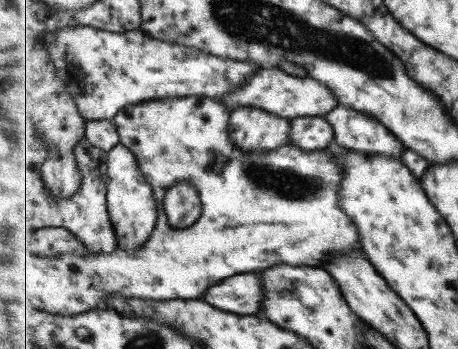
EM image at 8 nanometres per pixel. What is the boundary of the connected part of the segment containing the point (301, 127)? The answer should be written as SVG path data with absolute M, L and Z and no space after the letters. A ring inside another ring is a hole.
M299 117L291 123L289 143L304 150L327 150L335 142L333 125L321 117Z

